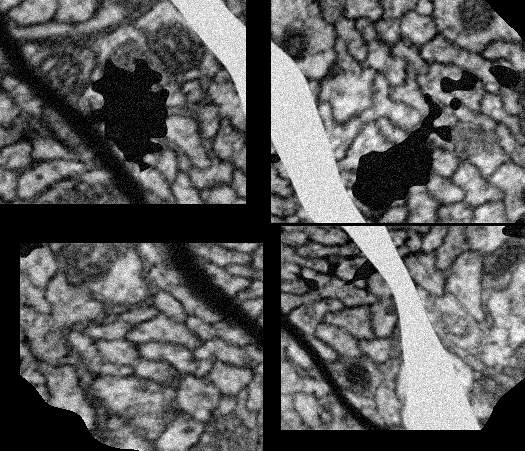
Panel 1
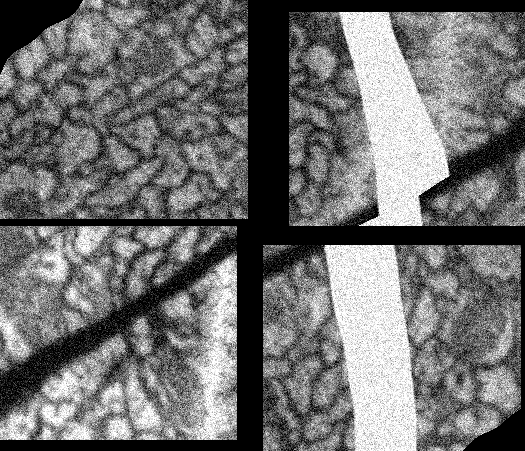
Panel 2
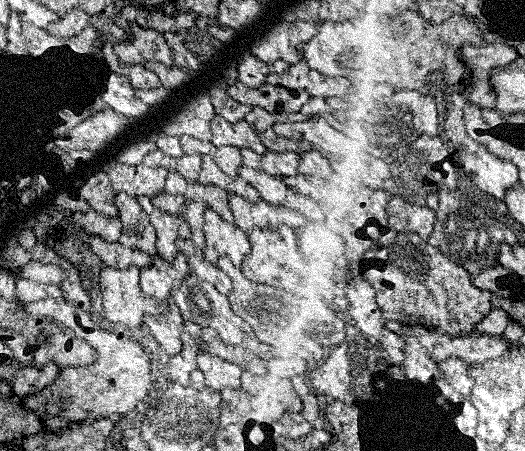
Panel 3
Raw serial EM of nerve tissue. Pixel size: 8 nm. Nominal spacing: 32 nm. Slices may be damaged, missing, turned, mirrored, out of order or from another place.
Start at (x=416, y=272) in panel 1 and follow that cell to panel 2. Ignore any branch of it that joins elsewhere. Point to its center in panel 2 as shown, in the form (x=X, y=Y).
(x=356, y=124)

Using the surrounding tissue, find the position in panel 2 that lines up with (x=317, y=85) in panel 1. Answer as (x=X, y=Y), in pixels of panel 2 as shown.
(x=63, y=179)

